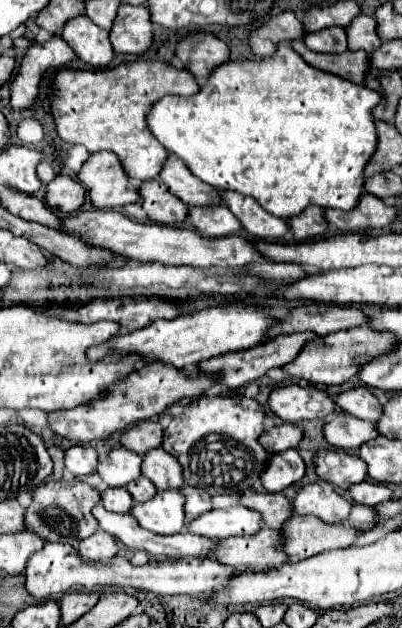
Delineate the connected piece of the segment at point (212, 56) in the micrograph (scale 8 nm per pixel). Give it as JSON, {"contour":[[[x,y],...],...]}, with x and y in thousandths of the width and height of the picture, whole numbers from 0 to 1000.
{"contour":[[[485,49],[440,68],[435,88],[450,94],[460,110],[475,113],[495,132],[505,132],[530,107],[565,97],[570,75],[525,53]]]}

